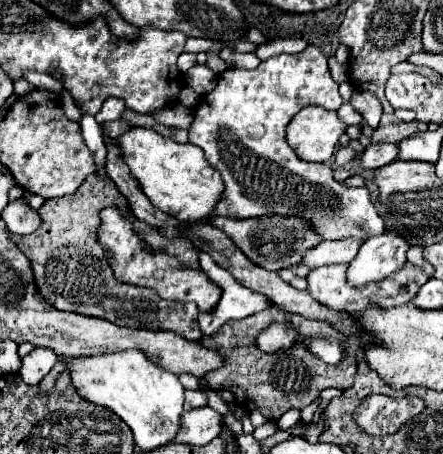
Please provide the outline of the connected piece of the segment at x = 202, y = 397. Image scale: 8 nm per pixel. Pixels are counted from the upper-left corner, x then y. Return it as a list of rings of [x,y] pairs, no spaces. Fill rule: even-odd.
[[[185,390],[185,410],[207,406],[207,394],[203,390]]]

